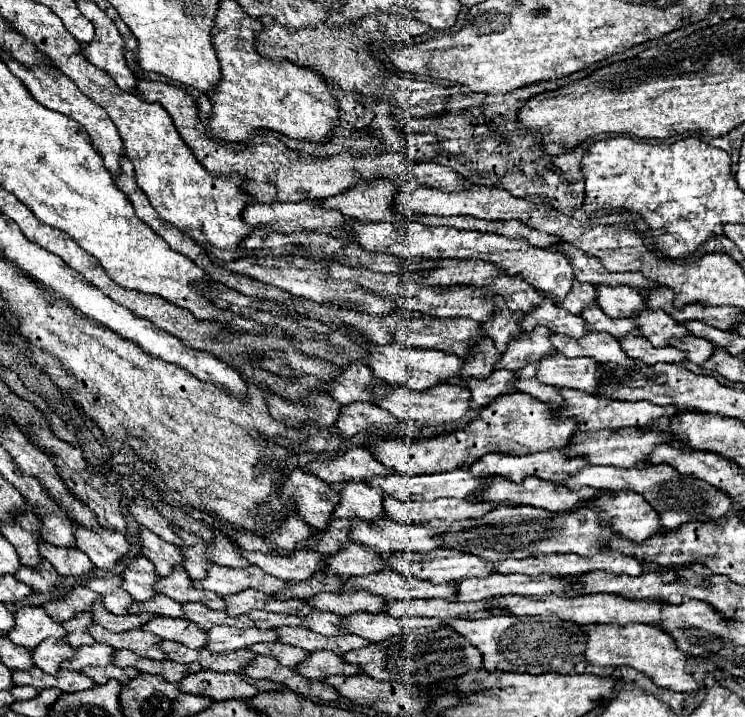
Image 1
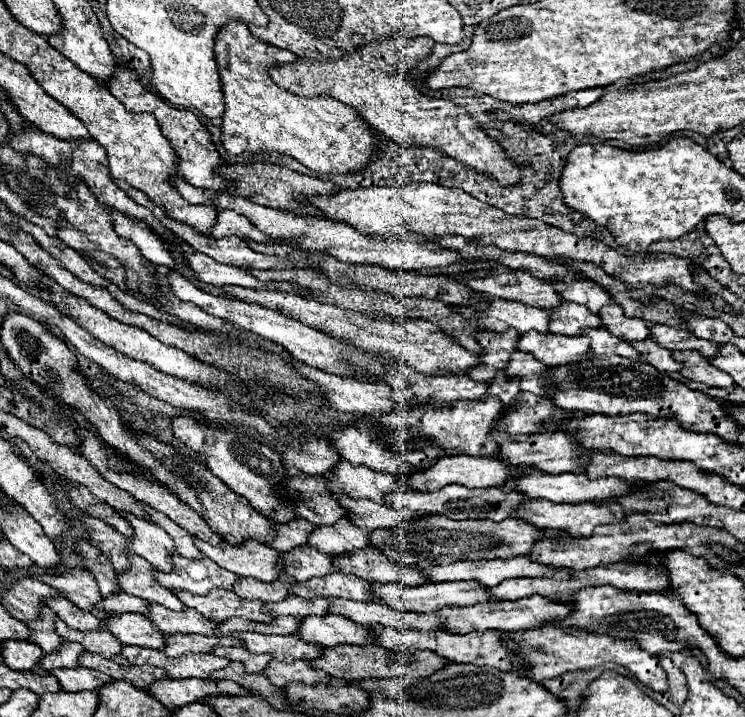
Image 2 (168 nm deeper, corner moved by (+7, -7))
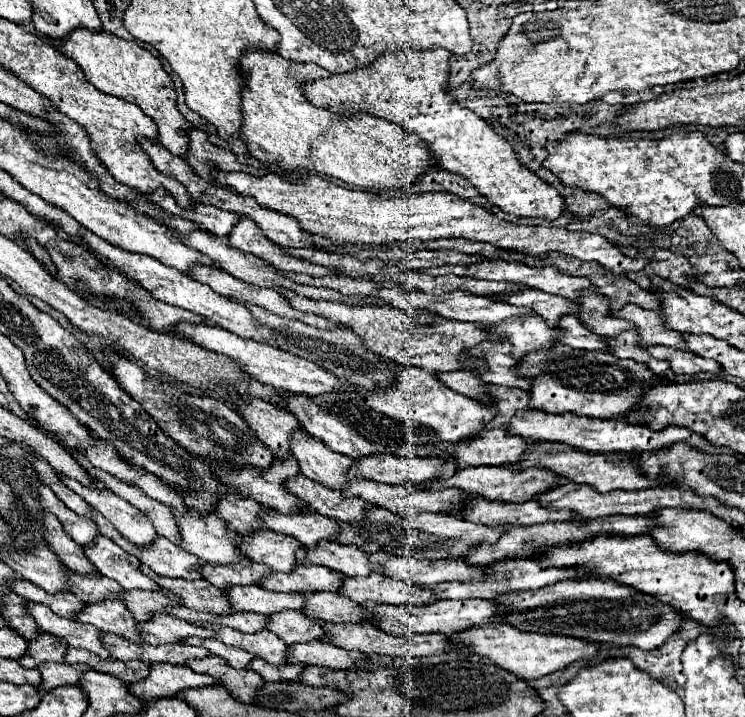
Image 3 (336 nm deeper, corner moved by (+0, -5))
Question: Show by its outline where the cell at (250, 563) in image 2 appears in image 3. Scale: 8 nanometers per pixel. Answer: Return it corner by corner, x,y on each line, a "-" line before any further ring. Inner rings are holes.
172,510
172,514
180,530
182,550
212,564
232,564
244,558
240,550
236,550
240,534
228,530
214,514
198,514
196,510
186,510
184,514

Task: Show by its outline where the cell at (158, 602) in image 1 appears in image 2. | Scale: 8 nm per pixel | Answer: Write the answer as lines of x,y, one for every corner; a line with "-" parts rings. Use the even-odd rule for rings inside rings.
125,592
113,594
109,598
103,598
101,604
97,604
97,610
113,612
113,614
125,614
125,612
137,612
137,614
149,614
149,602
141,600
137,596
129,596

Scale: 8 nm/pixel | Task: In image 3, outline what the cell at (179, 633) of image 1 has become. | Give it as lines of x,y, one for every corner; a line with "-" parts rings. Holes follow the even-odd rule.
100,600
100,602
92,602
86,604
78,614
76,620
84,622
84,624
92,624
96,626
100,632
110,632
128,640
136,640
142,642
136,630
136,620
132,618
132,614
128,612
128,608
120,602
120,600

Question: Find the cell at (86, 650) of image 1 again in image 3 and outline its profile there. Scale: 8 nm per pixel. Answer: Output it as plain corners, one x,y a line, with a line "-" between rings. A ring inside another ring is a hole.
40,632
34,640
28,640
26,654
30,654
36,662
64,662
64,650
68,642
64,638
52,638
50,634

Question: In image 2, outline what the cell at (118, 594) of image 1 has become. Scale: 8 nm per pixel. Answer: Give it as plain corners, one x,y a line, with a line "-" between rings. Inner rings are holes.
73,570
69,574
57,574
57,576
45,574
39,580
57,588
61,592
61,596
71,600
73,604
77,604
85,612
91,612
95,608
95,604
101,600
99,586
87,570
85,572
83,570

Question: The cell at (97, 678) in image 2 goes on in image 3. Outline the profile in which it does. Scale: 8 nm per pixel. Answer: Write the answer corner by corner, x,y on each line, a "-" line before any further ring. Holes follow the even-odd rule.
38,664
36,666
42,674
42,682
36,686
36,690
42,694
42,692
48,692
56,686
66,686
66,684
78,684
80,680
80,674
84,674
88,670
88,666
84,664

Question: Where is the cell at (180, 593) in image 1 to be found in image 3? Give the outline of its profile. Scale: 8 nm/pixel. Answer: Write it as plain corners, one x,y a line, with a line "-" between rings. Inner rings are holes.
96,536
94,544
84,546
82,550
100,574
116,580
124,590
158,590
158,584
138,570
138,558
124,554
124,550
120,550
120,546
116,546
112,540

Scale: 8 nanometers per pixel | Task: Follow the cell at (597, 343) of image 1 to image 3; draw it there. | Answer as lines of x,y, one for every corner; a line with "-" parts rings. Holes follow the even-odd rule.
526,314
520,318
508,318
490,326
500,338
506,338
512,344
512,358
520,360
524,354
536,348
550,348
556,342
558,330
546,326
546,322
538,314

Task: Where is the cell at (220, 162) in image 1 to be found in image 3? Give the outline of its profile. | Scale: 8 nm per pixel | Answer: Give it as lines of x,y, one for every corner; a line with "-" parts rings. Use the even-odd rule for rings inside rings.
72,30
64,40
54,40
54,46
74,60
80,70
86,74
86,80
104,94
112,94
126,102
132,102
150,116
158,128
158,140
176,156
184,156
184,146
188,146
188,128
190,124
176,108
176,88
162,62
152,56
146,48
136,42
126,42
104,30

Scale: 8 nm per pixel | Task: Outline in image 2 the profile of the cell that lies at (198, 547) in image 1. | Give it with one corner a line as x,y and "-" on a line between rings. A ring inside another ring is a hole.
123,514
131,526
135,536
129,542
131,552
143,556
147,562
151,562
161,572
173,572
173,556
175,556
175,544
171,536
157,524
145,522
137,516

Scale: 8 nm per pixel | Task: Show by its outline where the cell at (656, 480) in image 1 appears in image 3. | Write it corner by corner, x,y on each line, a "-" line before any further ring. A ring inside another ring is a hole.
464,466
454,472
448,480
430,480
422,484
426,490
444,490
444,488
458,488
466,494
474,494
486,500
502,500
502,502
526,502
534,498
534,494
542,492
544,486
552,486
552,482
560,482
560,478
552,478
552,474
544,474
542,470
514,470
514,468
496,468
496,466

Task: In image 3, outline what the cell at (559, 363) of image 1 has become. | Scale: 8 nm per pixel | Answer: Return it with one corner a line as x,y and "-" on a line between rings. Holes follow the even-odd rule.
486,340
486,342
480,342
480,346
474,346
470,350
470,356
482,358
486,362
488,370
480,374
480,378
484,382
530,390
530,382
516,376
514,368
518,362
510,356
510,350
512,350
512,344
508,340
504,340
504,342

